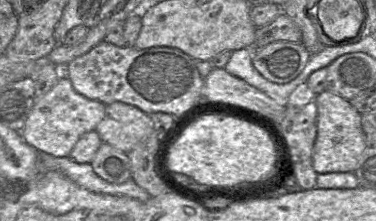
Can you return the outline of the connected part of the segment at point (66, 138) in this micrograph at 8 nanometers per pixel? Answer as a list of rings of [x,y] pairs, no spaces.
[[[61,77],[50,91],[35,99],[20,133],[25,142],[38,152],[68,157],[78,139],[84,133],[96,129],[105,116],[105,107],[104,103],[78,93],[68,77]]]

